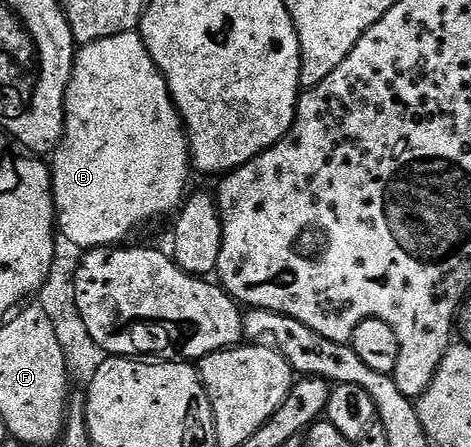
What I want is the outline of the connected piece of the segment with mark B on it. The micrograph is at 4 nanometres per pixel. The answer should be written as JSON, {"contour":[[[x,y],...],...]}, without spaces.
{"contour":[[[132,31],[106,37],[100,41],[94,41],[82,46],[75,54],[75,66],[69,87],[65,91],[65,107],[67,113],[63,120],[63,139],[55,146],[53,158],[49,168],[51,170],[51,194],[55,196],[55,215],[57,218],[57,229],[60,234],[77,243],[77,247],[84,251],[101,249],[104,247],[115,247],[123,241],[138,225],[151,221],[154,217],[163,217],[166,213],[174,214],[182,206],[187,189],[187,176],[192,176],[193,166],[191,164],[191,145],[187,142],[187,131],[183,127],[183,119],[179,116],[177,107],[171,98],[169,87],[165,83],[165,75],[153,61],[153,55],[145,47],[142,36]]]}

